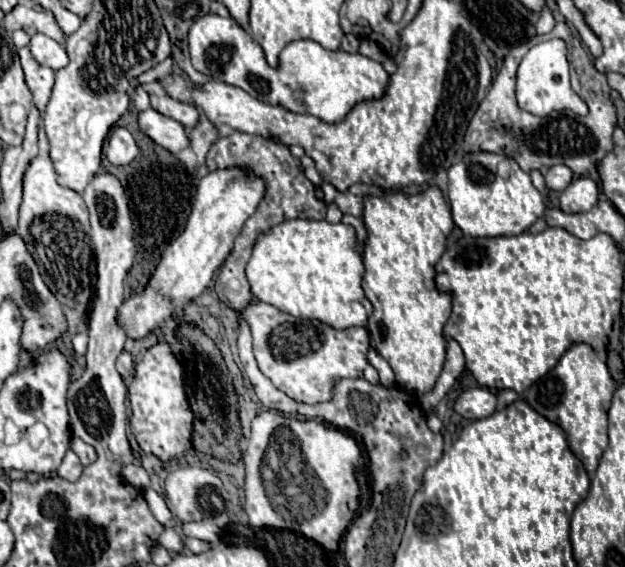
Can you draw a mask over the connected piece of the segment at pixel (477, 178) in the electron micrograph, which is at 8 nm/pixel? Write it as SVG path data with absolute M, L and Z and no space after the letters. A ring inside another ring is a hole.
M490 152L464 154L464 158L448 170L448 198L456 226L468 236L522 234L544 216L546 210L542 194L515 160Z

